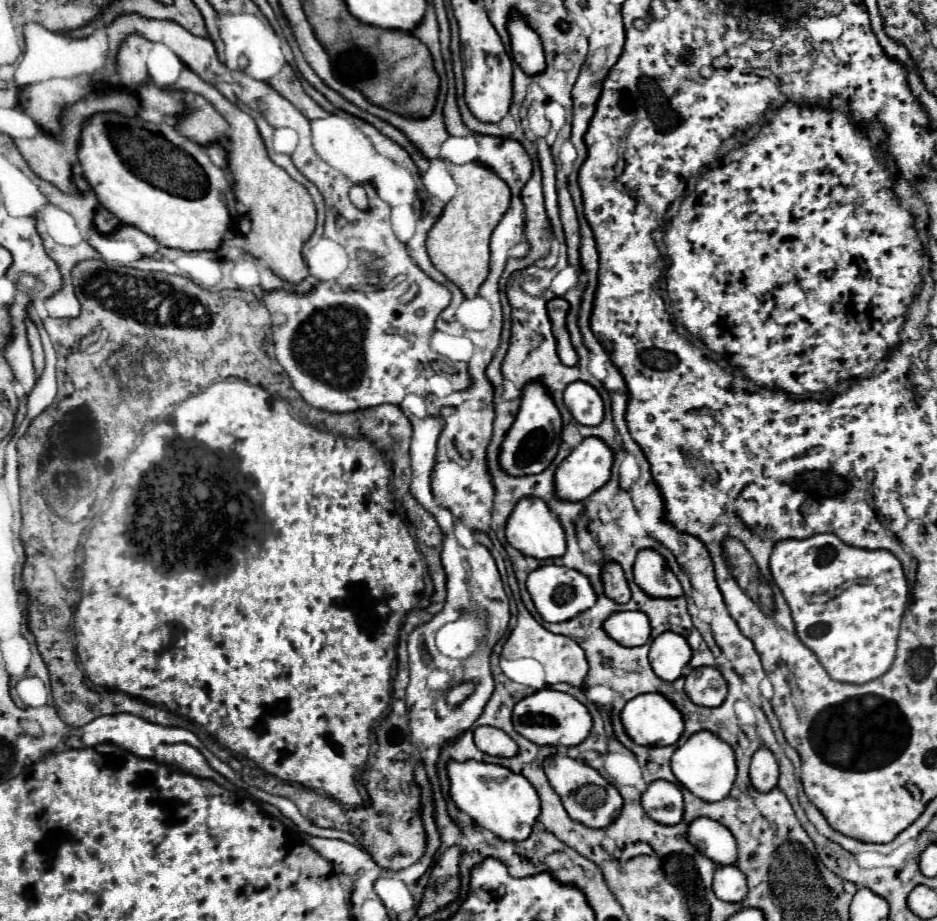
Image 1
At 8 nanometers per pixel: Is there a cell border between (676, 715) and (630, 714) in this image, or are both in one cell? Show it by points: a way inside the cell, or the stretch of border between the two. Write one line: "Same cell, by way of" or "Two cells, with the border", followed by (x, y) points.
Same cell, by way of (653, 723)

